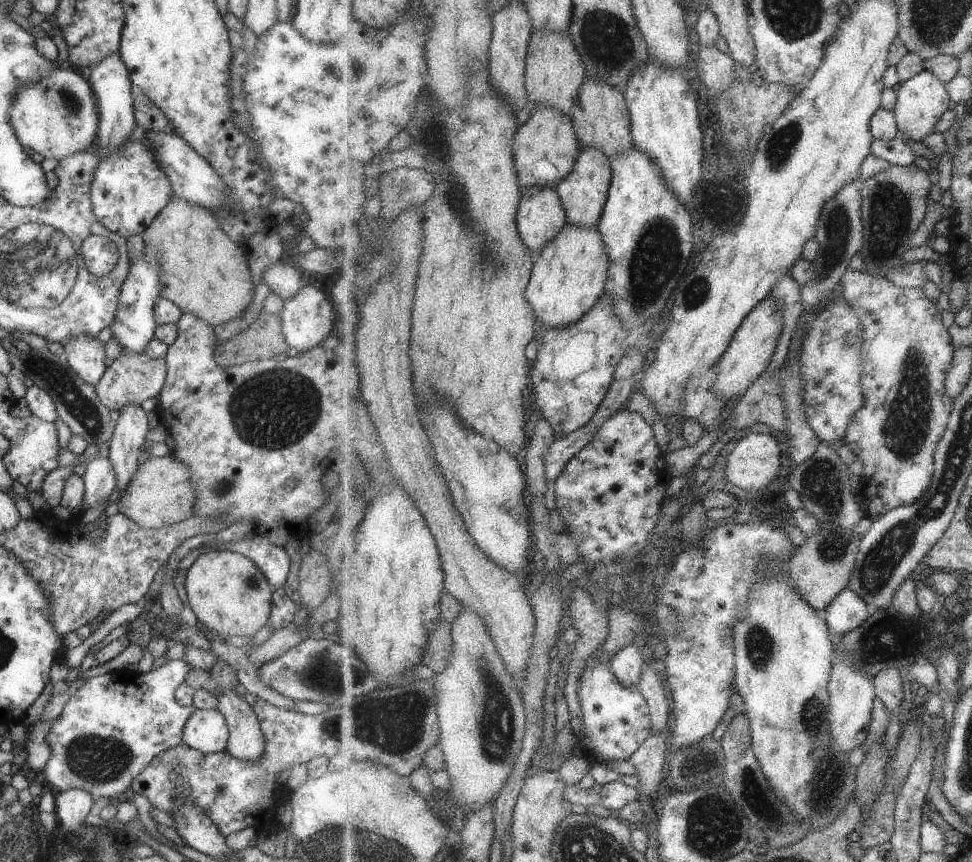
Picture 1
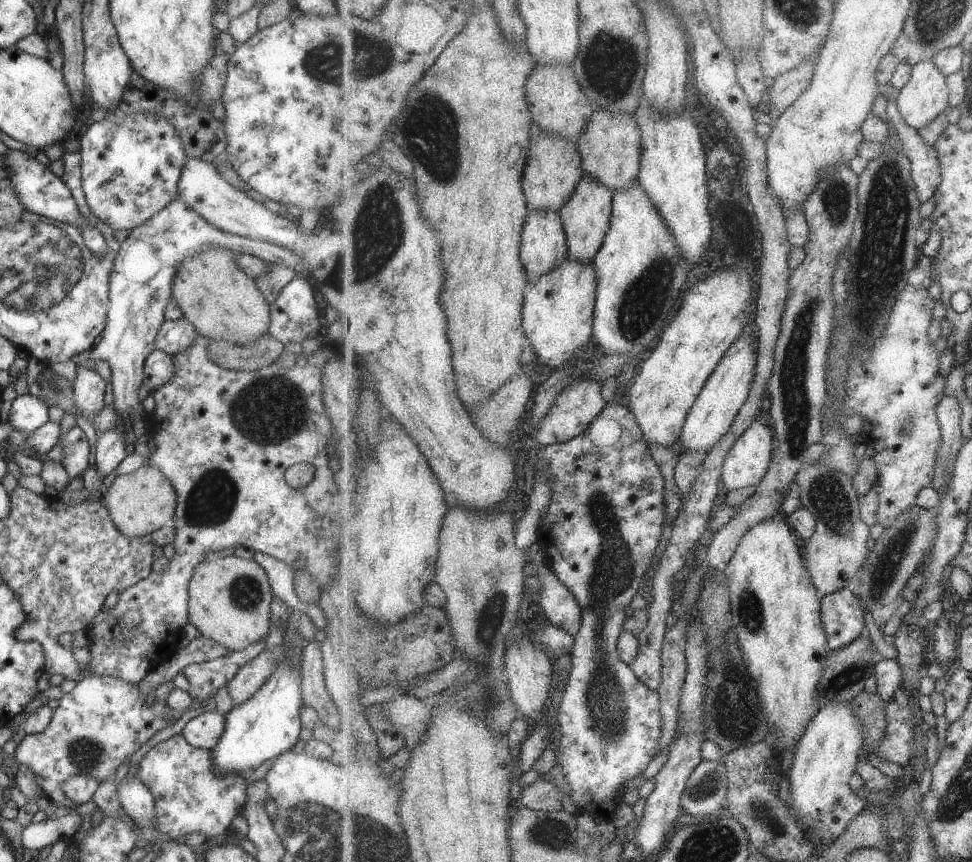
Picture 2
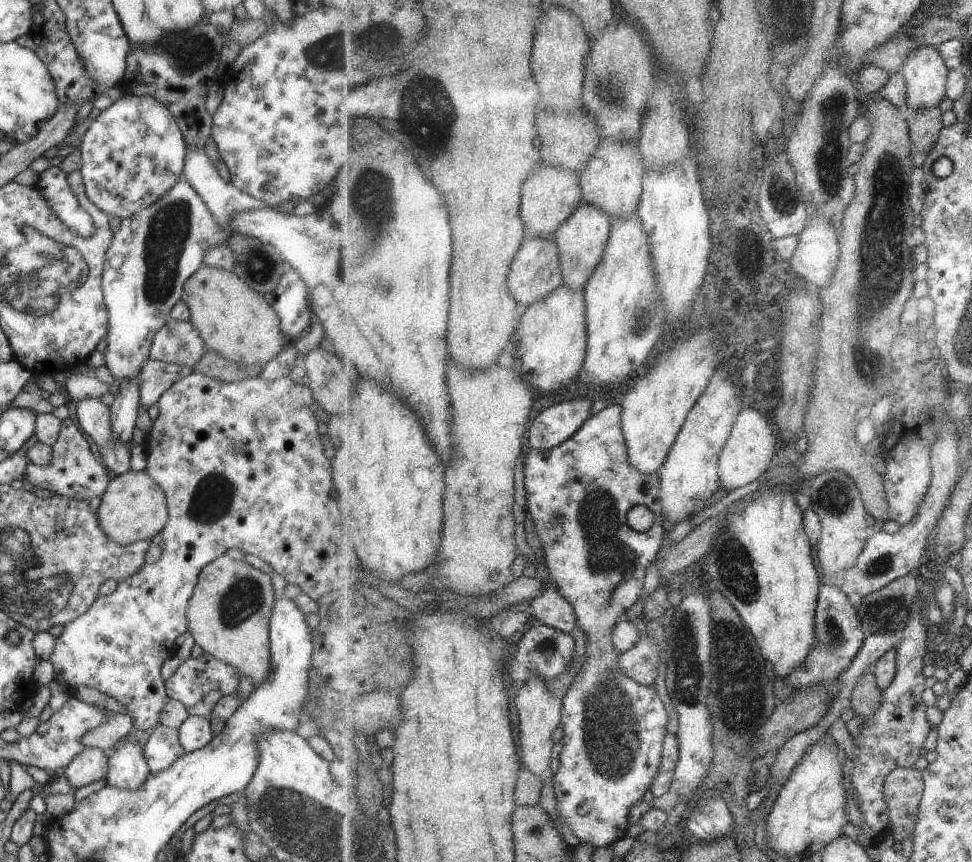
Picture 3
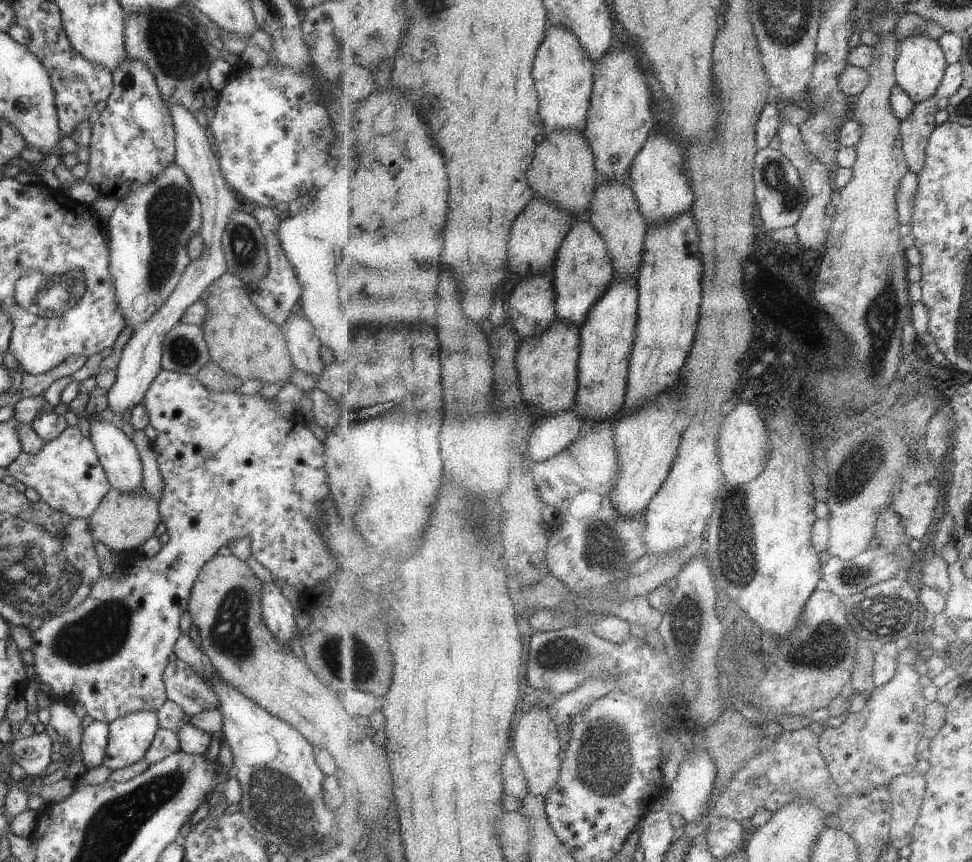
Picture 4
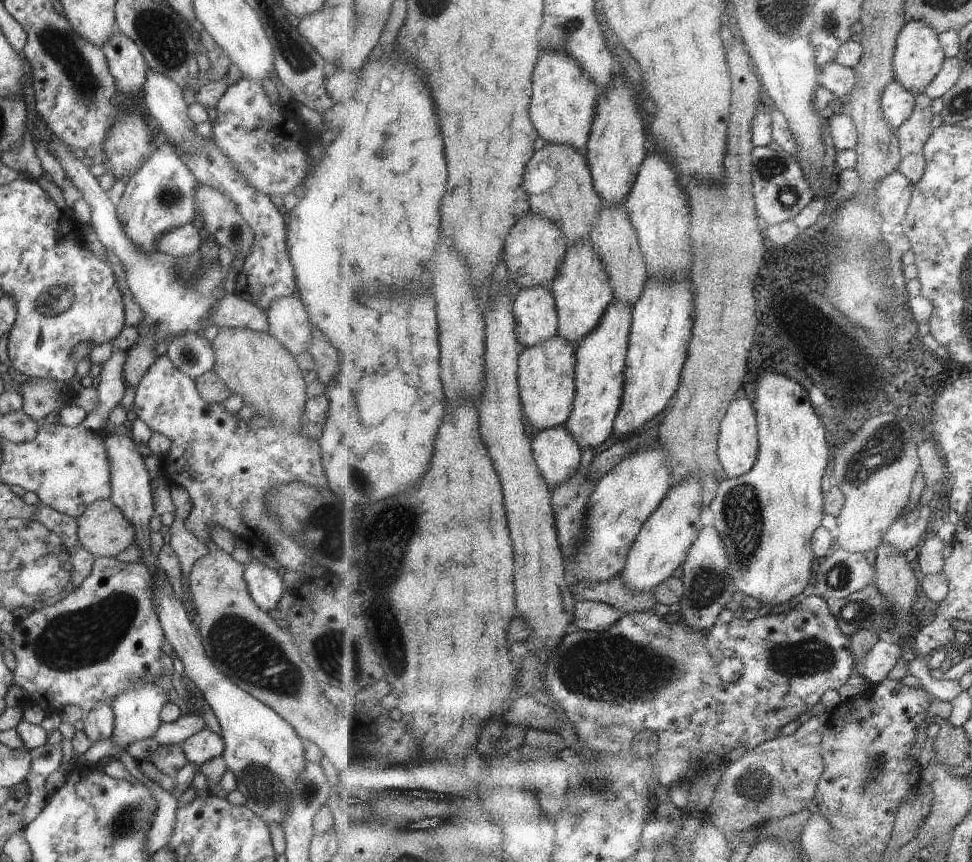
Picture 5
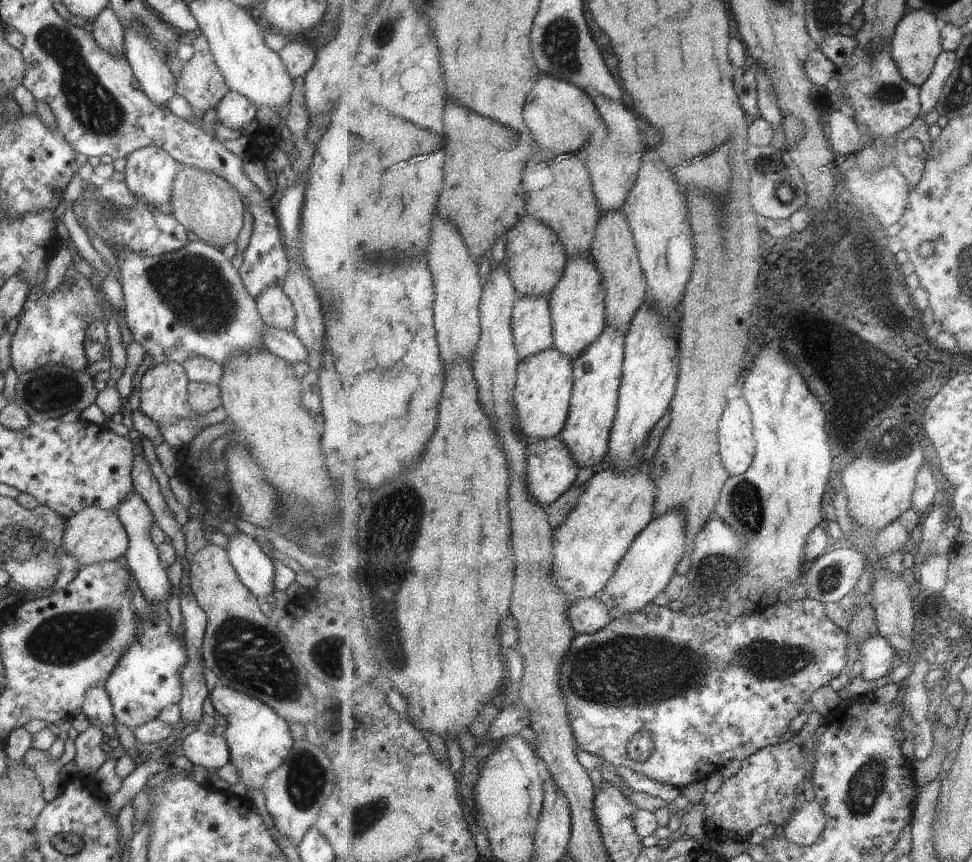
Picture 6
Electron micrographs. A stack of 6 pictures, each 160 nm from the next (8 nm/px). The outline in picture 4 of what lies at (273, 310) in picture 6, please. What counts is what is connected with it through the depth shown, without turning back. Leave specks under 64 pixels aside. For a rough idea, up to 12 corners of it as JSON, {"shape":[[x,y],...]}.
{"shape":[[303,315],[280,327],[293,369],[317,379],[320,340]]}

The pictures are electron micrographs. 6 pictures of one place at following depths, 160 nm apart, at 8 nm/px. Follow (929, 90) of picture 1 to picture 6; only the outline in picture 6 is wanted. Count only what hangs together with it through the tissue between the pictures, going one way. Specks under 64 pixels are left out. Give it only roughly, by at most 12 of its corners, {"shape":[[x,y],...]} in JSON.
{"shape":[[909,10],[891,44],[901,76],[920,88],[944,52],[942,24]]}

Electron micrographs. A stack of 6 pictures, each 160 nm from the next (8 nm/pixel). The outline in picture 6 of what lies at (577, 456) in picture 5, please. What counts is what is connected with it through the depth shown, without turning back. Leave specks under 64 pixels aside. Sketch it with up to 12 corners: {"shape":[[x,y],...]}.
{"shape":[[560,436],[529,445],[529,493],[543,506],[581,468]]}

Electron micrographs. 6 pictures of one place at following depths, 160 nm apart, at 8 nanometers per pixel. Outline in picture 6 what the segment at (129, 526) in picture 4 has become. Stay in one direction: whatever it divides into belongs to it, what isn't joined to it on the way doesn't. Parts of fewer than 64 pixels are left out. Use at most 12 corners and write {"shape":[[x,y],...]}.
{"shape":[[89,506],[64,520],[61,548],[83,568],[124,555],[116,512]]}

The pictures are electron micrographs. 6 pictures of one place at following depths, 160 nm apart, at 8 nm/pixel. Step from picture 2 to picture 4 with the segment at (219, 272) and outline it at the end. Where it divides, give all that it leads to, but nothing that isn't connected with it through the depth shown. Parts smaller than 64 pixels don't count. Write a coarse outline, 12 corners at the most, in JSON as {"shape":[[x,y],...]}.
{"shape":[[229,272],[207,286],[210,361],[239,380],[294,373],[280,326]]}

